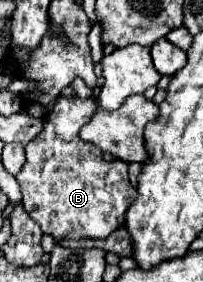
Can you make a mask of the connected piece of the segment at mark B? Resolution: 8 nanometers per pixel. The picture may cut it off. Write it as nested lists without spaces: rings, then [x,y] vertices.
[[[59,97],[43,119],[43,131],[27,143],[27,161],[17,175],[23,207],[43,233],[61,239],[103,239],[113,233],[137,197],[129,183],[125,161],[105,161],[103,153],[79,139],[79,129],[91,121],[97,103],[93,97]]]

